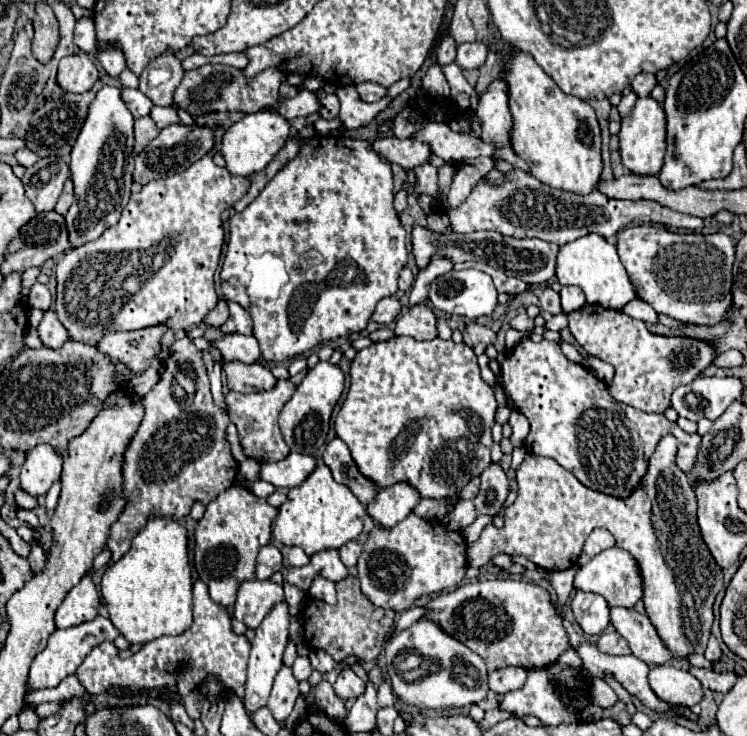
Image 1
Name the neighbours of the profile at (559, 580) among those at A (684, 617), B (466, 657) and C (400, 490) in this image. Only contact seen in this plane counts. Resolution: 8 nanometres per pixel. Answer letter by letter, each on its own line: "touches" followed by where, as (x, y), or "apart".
A: touches (562, 569)
B: apart
C: apart

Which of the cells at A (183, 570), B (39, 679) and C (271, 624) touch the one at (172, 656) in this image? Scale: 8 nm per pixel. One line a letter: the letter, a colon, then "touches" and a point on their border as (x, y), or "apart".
A: touches (183, 631)
B: touches (90, 652)
C: touches (246, 672)

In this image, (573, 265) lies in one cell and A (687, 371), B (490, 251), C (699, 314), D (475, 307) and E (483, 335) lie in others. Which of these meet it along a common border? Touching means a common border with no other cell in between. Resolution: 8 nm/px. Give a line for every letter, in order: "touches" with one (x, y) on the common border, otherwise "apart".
A: touches (604, 307)
B: touches (555, 262)
C: touches (625, 270)
D: apart
E: apart

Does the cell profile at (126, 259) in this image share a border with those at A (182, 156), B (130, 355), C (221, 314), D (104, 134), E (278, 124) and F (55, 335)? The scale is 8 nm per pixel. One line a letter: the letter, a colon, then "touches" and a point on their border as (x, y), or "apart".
A: touches (176, 173)
B: touches (145, 327)
C: touches (210, 311)
D: touches (107, 227)
E: touches (234, 175)
F: touches (62, 324)

